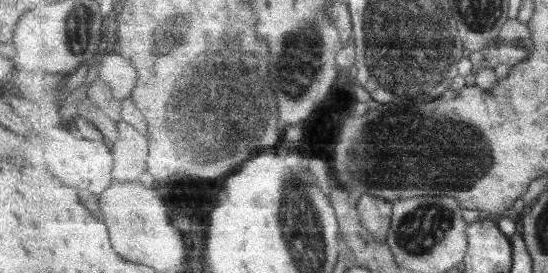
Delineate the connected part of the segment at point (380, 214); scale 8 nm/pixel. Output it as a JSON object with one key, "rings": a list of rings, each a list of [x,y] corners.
{"rings":[[[361,194],[357,203],[362,225],[372,232],[379,242],[386,242],[394,214],[391,200],[372,194]]]}

